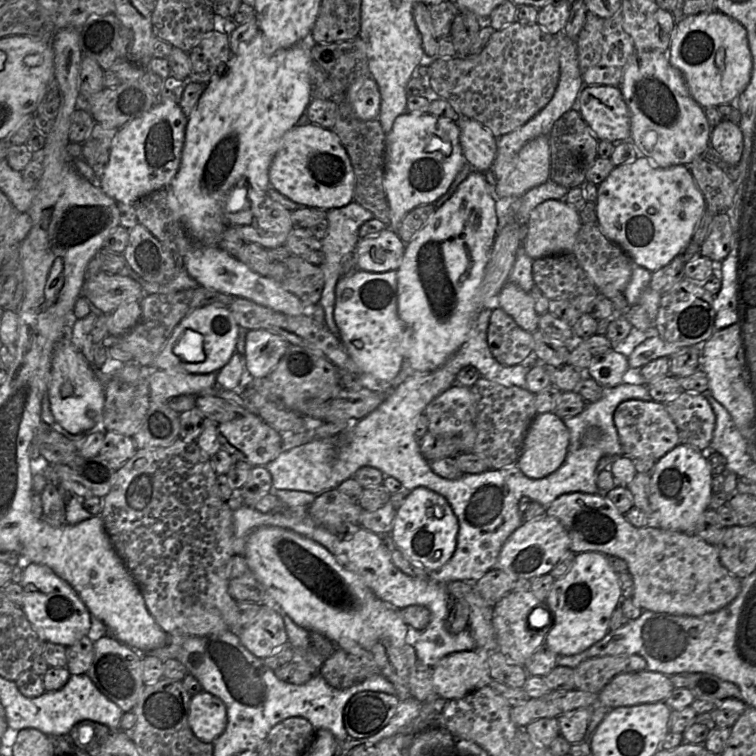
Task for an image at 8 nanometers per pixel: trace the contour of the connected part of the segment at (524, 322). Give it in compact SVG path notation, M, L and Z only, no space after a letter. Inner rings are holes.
M508 281L498 295L498 306L510 315L524 330L533 333L539 329L539 316L532 296L517 284Z

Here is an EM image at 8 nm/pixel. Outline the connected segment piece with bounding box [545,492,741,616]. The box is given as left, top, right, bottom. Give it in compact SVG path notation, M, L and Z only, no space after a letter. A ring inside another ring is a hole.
M571 492L556 498L545 515L554 517L570 537L570 551L599 552L623 559L634 581L633 602L643 611L681 616L701 616L718 611L728 605L738 594L741 580L733 576L720 563L718 546L706 543L693 533L664 530L658 527L634 527L604 494Z

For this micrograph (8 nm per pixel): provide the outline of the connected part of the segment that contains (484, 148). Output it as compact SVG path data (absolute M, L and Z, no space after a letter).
M461 117L455 121L460 129L460 144L466 163L474 170L490 170L497 155L497 137L480 122Z

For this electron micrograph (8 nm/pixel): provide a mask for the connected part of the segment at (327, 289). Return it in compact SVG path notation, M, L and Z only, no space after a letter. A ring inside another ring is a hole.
M354 200L348 205L340 208L327 210L326 218L329 222L326 237L321 240L321 251L324 253L324 262L320 266L324 273L324 287L321 294L319 304L325 312L325 324L328 329L340 338L339 328L334 319L334 306L335 306L335 289L337 282L342 277L342 267L344 257L355 251L359 237L359 229L363 223L371 220L374 214Z

